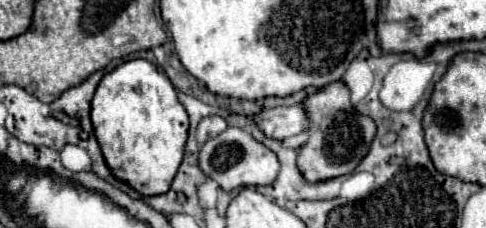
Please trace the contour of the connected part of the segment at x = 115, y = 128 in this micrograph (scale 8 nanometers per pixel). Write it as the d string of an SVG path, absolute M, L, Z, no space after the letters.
M130 59L102 77L92 99L92 125L112 173L140 195L166 193L182 163L188 113L162 69L146 59Z

